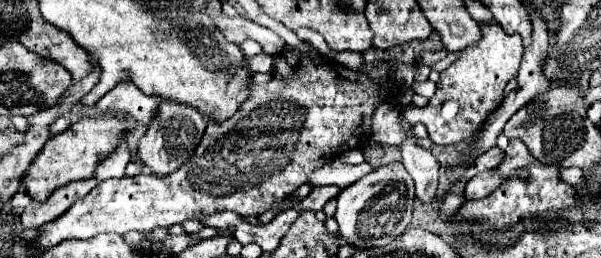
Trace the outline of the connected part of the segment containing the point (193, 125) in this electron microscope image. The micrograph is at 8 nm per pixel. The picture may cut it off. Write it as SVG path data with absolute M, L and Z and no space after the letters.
M167 104L163 114L159 106L155 118L147 126L145 136L139 140L137 156L153 174L159 174L159 176L171 174L171 170L177 170L179 166L183 166L183 162L187 162L187 158L191 158L191 154L195 152L195 146L203 138L205 126L207 126L207 118L203 118L203 114L199 114L197 110L191 110L191 106Z

